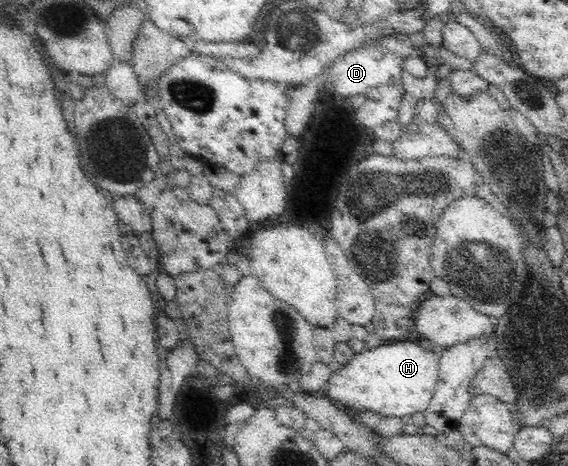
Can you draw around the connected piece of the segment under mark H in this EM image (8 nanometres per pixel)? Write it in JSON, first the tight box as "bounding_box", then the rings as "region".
{"bounding_box":[326,339,439,421],"region":[[[407,339],[385,342],[368,350],[364,348],[346,364],[334,366],[326,384],[326,396],[336,404],[399,421],[403,416],[423,412],[430,404],[435,393],[439,361],[438,349],[426,349],[419,342]]]}

